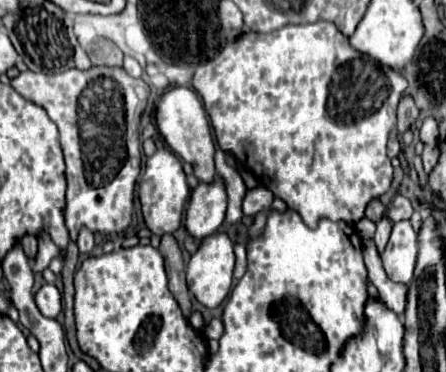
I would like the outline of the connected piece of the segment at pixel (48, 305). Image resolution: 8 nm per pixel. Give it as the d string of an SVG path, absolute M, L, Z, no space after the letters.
M45 283L37 293L35 293L35 303L39 307L39 311L45 317L55 319L61 313L61 293L57 291L55 285Z

